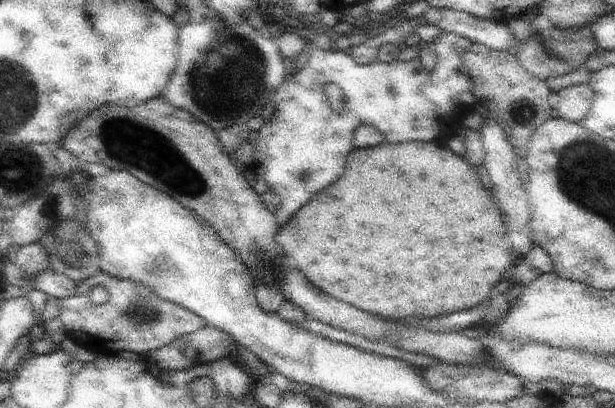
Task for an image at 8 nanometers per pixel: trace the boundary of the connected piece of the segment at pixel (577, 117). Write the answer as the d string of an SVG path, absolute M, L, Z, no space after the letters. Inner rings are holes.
M572 84L558 92L558 111L571 122L581 122L589 113L594 101L594 92L589 84Z

